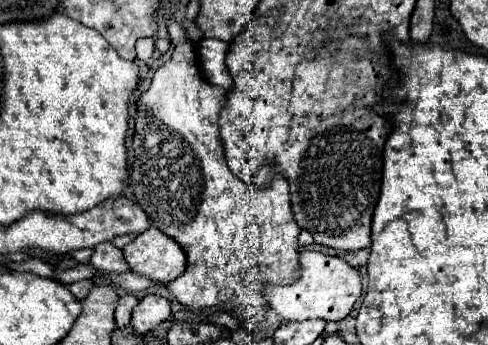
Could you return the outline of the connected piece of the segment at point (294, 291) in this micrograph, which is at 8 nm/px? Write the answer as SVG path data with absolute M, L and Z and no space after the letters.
M308 249L298 251L298 265L300 265L300 277L294 283L264 287L262 295L268 307L286 321L306 321L306 319L342 321L358 301L362 291L358 271L340 257L330 257Z

